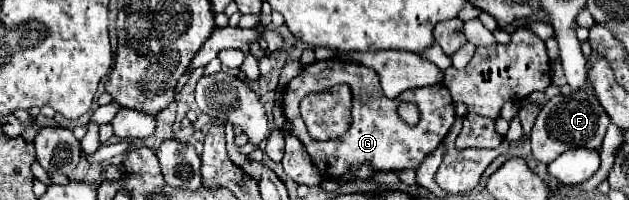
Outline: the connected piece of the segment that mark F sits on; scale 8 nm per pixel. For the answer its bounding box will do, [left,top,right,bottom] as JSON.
[531,91,611,163]

